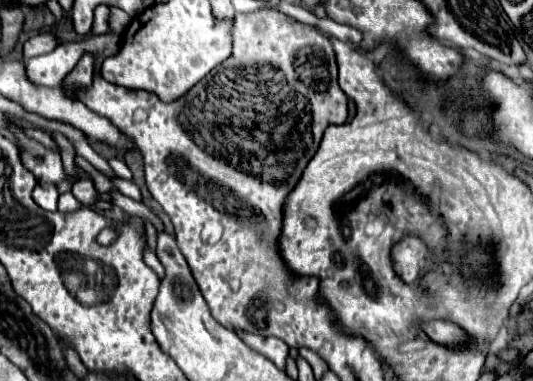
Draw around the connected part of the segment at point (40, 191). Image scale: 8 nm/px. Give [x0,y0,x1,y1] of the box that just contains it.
[34,184,58,210]

